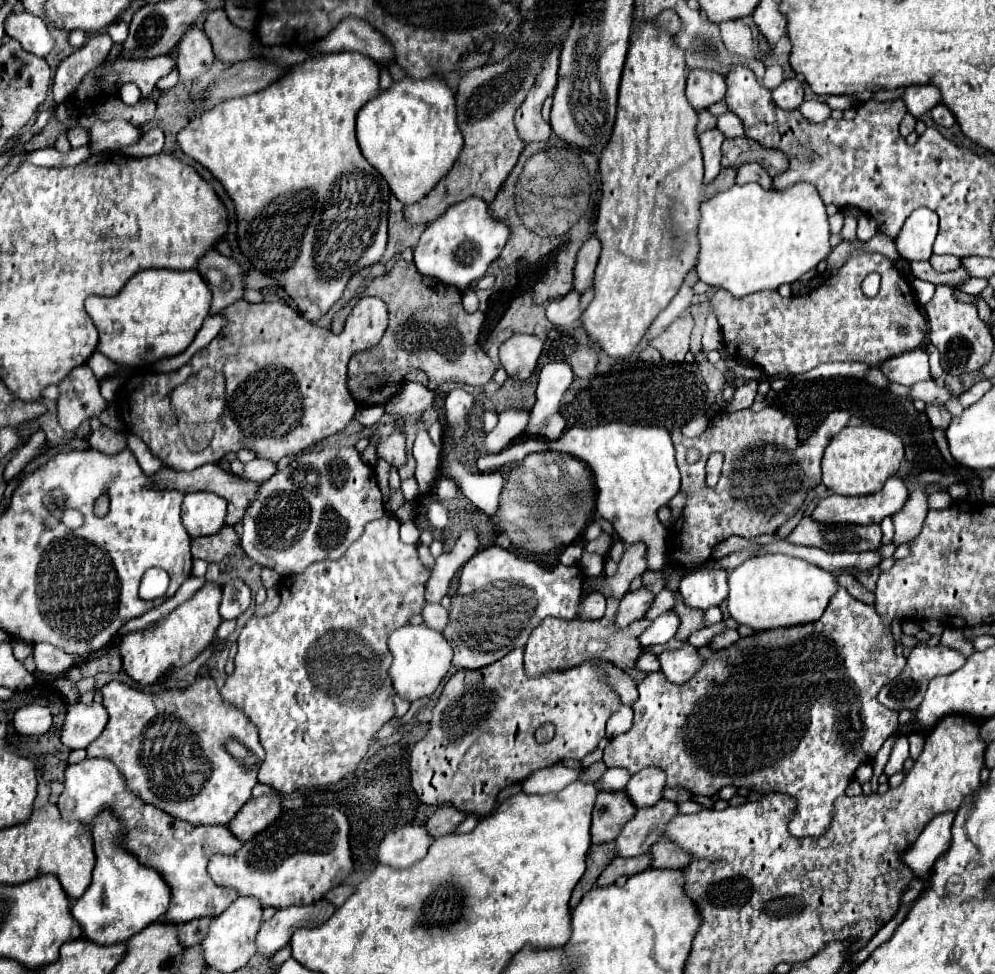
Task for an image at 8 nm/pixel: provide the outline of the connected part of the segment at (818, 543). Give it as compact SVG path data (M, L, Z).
M805 516L787 540L827 552L865 552L881 546L881 528L879 524L823 524Z

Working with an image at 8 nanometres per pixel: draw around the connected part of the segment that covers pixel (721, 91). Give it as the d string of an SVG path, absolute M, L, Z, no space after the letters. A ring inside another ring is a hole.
M691 70L687 78L687 100L691 106L701 112L711 104L717 104L725 98L725 78L709 70Z

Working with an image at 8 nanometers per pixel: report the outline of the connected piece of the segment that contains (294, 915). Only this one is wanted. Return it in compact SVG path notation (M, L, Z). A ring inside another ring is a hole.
M319 900L309 906L281 908L271 920L263 922L255 942L257 954L273 956L279 948L287 946L297 928L315 928L325 924L337 908L329 900Z

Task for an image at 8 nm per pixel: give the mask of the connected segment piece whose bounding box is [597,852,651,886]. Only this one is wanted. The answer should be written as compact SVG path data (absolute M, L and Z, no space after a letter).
M643 854L643 856L635 856L635 858L621 858L617 856L605 870L603 874L599 876L597 880L597 886L609 886L613 884L619 876L633 876L633 874L639 874L643 870L647 870L651 864L651 854Z

